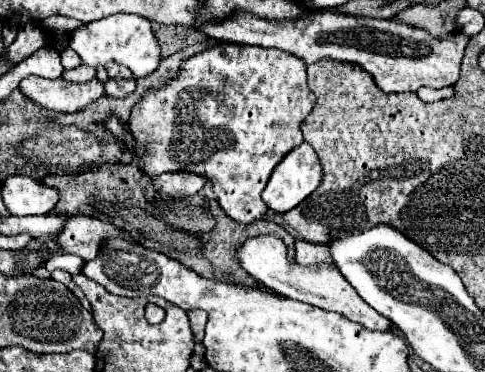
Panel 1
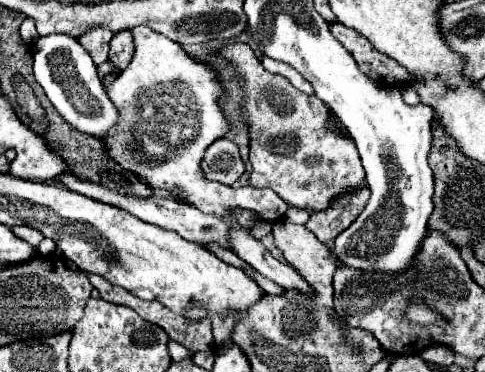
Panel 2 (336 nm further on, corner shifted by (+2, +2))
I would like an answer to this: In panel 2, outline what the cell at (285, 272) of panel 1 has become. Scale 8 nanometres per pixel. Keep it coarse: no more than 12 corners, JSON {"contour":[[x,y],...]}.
{"contour":[[70,171],[64,187],[194,243],[228,247],[228,223],[172,197],[124,195]]}

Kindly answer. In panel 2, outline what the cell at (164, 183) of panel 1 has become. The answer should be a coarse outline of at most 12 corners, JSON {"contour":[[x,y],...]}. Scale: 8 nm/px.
{"contour":[[236,143],[208,147],[206,179],[232,185],[244,175]]}

